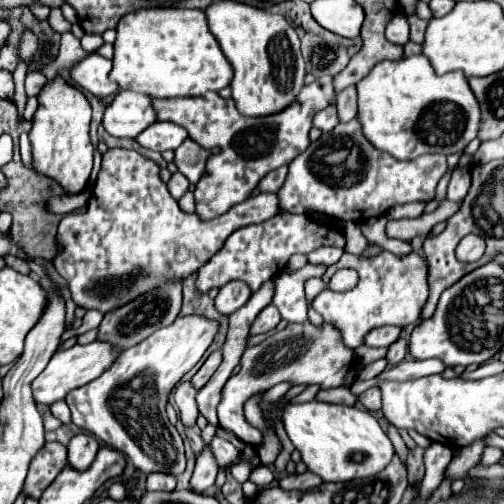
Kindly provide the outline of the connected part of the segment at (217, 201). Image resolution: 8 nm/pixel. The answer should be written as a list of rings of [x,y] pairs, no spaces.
[[[318,77],[314,83],[304,85],[300,95],[282,111],[268,117],[244,117],[238,113],[232,99],[220,97],[216,91],[208,91],[200,97],[182,99],[154,99],[152,107],[158,121],[172,121],[188,131],[202,149],[210,151],[206,171],[196,183],[196,213],[202,219],[222,215],[232,205],[248,199],[258,181],[272,169],[290,165],[308,145],[308,131],[312,129],[312,117],[316,111],[328,107],[332,99],[332,77]]]

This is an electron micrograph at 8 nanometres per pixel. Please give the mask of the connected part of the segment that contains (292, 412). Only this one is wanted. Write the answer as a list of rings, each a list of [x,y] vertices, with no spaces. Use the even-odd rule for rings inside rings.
[[[308,401],[308,403],[290,403],[284,411],[284,429],[292,441],[292,445],[302,453],[302,461],[308,465],[312,473],[318,473],[328,483],[340,483],[340,481],[354,481],[354,479],[366,479],[380,471],[384,471],[392,459],[394,459],[394,445],[376,421],[376,417],[356,405],[334,405],[334,403],[322,403],[322,401]]]

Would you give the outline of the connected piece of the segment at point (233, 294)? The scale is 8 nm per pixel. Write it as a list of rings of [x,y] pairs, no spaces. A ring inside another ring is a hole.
[[[230,281],[224,287],[220,287],[220,293],[214,299],[214,305],[222,315],[230,315],[230,313],[238,311],[250,299],[250,295],[252,293],[250,293],[248,285],[244,285],[242,281]]]

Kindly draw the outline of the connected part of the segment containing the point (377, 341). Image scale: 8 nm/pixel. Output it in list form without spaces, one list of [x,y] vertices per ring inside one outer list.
[[[376,327],[364,335],[364,345],[368,347],[390,347],[400,337],[400,327]]]

